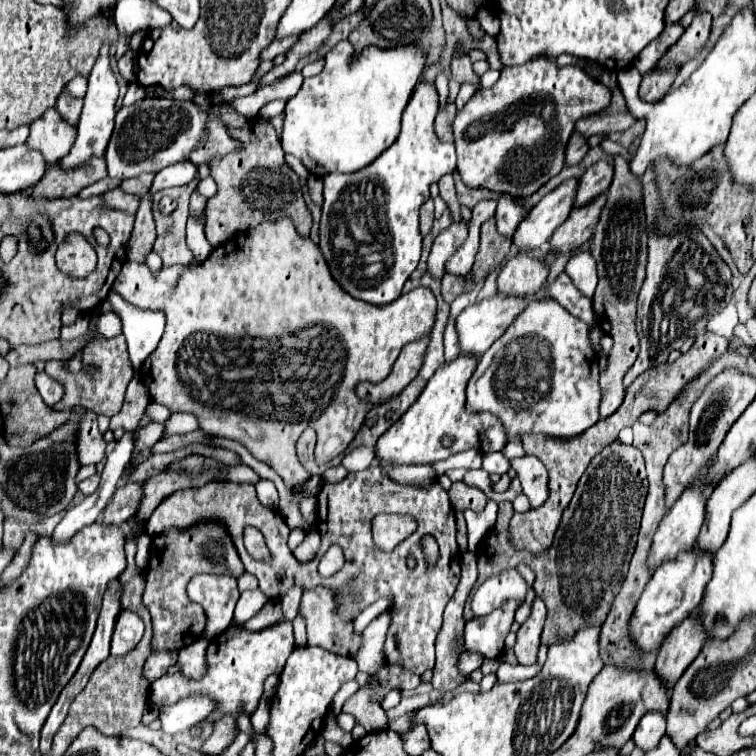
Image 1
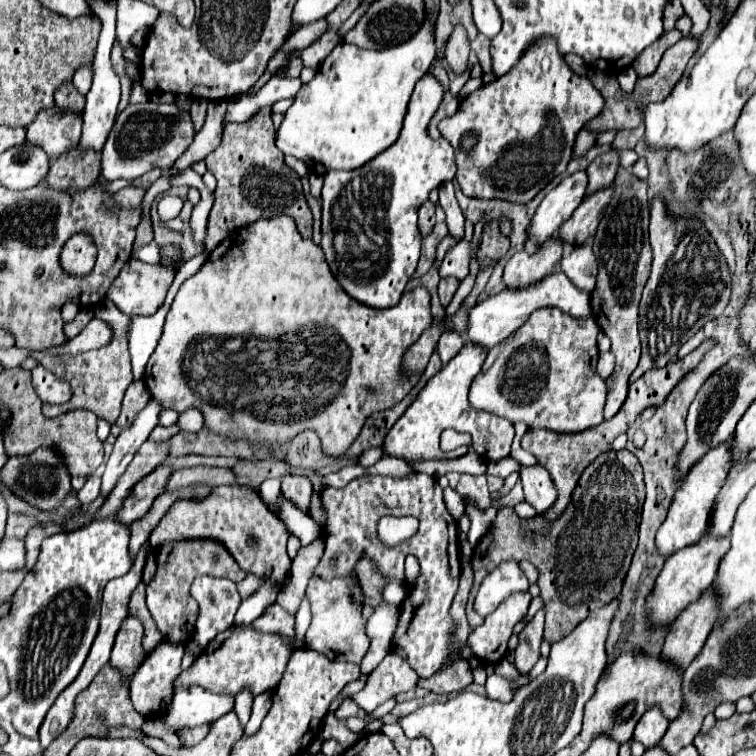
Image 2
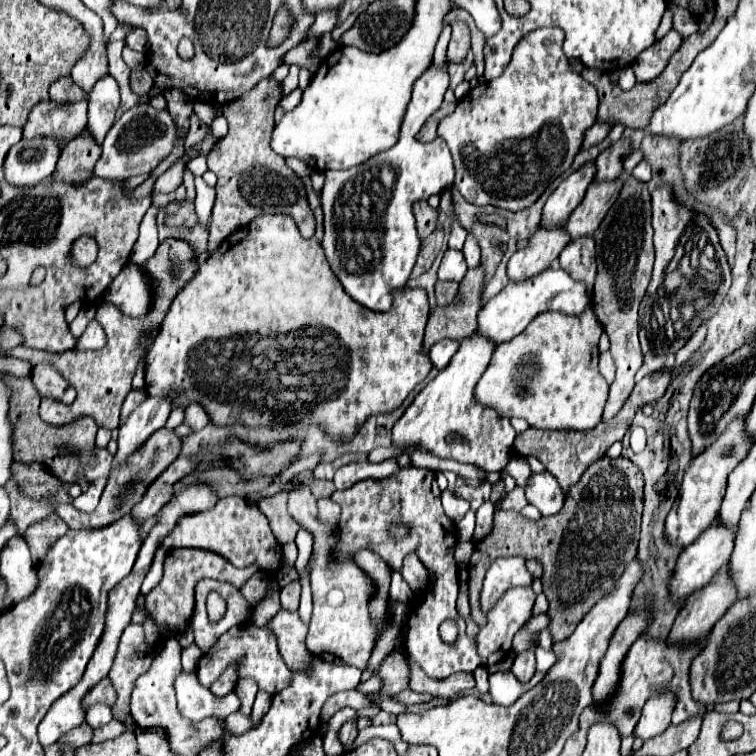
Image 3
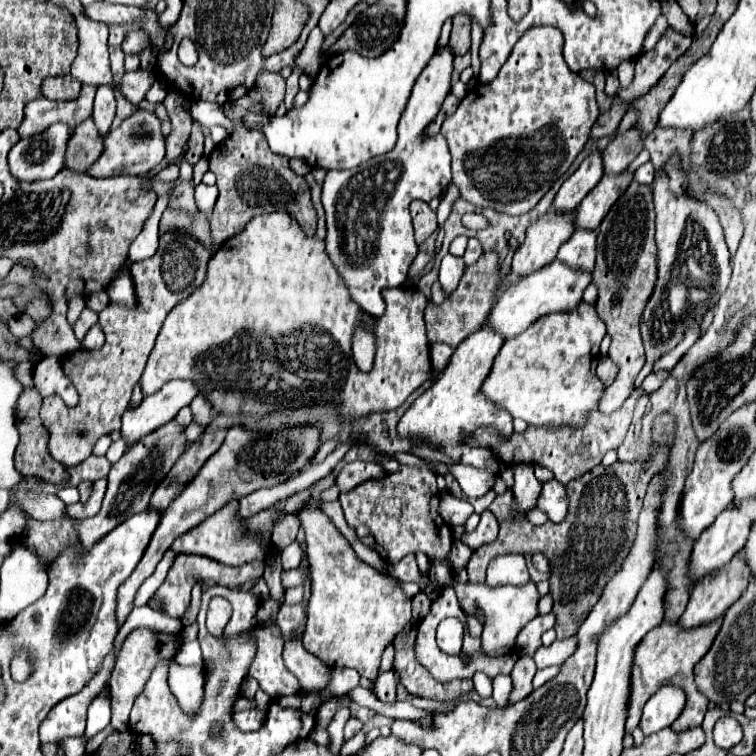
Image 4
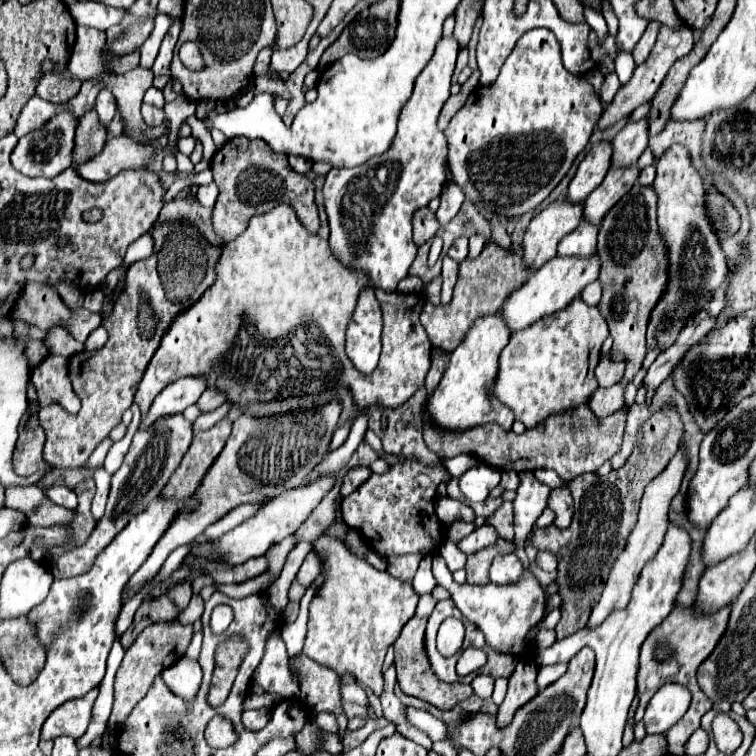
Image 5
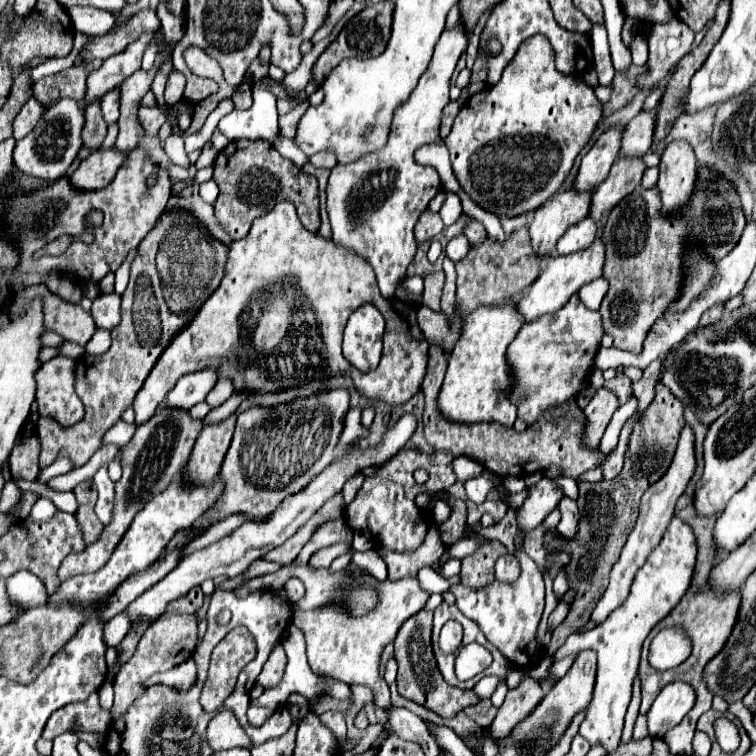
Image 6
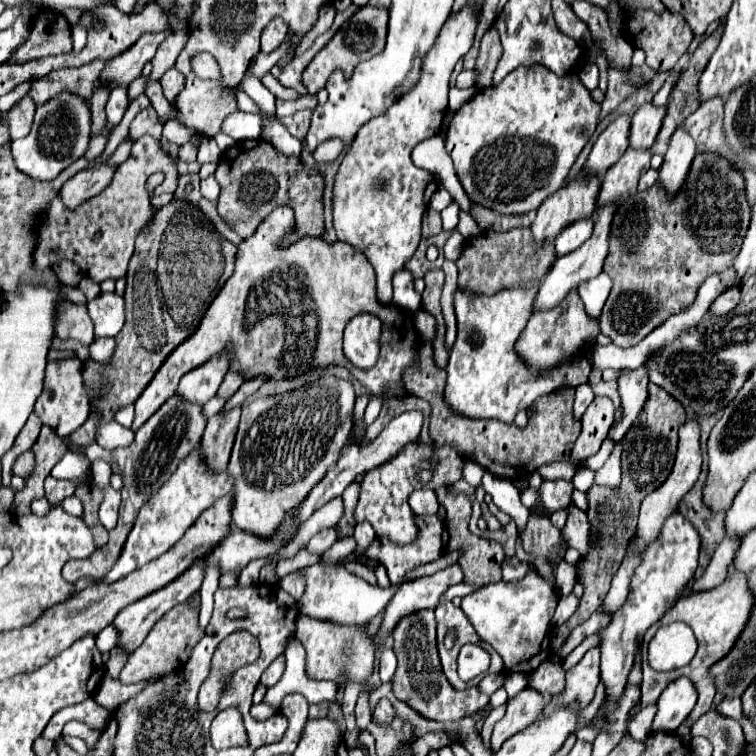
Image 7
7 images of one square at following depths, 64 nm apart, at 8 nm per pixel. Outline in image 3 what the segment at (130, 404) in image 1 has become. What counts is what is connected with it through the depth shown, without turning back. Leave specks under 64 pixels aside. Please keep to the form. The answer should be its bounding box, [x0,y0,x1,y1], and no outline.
[120,390,146,424]

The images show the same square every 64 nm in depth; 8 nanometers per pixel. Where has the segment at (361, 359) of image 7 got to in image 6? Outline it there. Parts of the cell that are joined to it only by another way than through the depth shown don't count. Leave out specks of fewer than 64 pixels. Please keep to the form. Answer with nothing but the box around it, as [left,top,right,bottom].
[344,302,384,372]

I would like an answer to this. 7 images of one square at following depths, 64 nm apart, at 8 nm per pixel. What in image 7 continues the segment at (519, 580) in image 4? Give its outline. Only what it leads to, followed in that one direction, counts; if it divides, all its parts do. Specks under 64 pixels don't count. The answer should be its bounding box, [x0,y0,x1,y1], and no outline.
[502,556,528,582]

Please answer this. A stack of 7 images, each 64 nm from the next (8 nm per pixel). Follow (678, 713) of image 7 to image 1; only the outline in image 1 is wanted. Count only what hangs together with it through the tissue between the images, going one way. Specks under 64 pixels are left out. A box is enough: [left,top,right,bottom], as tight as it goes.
[632,712,666,752]

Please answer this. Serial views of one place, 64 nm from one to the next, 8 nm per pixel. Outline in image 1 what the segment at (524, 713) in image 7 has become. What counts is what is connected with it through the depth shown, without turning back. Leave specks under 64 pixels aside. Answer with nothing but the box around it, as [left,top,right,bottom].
[514,596,546,664]

